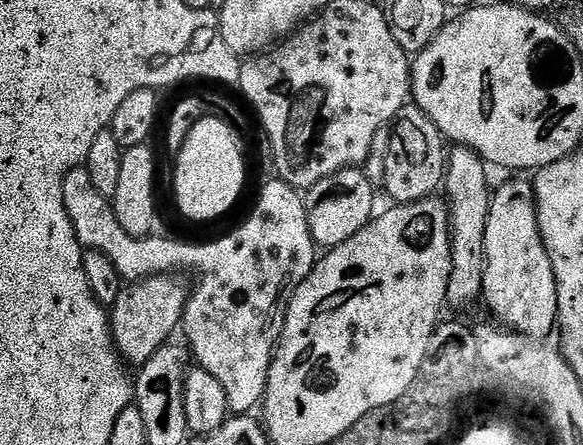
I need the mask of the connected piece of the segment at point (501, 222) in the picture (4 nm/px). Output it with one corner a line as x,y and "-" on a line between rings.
529,181
506,182
493,191
488,212
488,228
484,232
484,252
486,267
484,268
484,302
499,318
503,327
516,334
527,336
548,336
555,333
558,324
558,289
556,288
556,272
552,268
552,260
544,248
544,240
538,227
538,205
534,199
534,188

